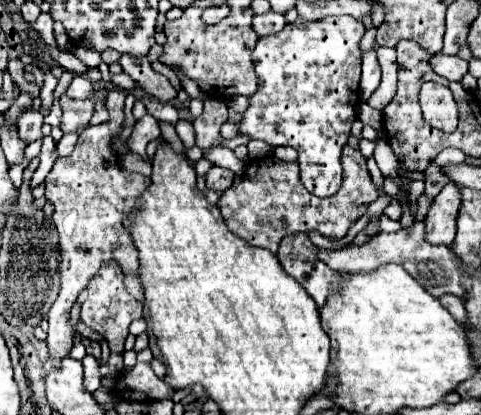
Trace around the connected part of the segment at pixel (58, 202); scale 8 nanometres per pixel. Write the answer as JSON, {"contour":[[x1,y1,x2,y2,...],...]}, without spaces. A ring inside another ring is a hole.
{"contour":[[113,89,106,106,110,110,110,120,98,126,86,128,78,142,74,152,68,158,58,158,46,176,46,198,56,206,54,210,54,224,60,234,60,280,62,290,58,294,58,300,46,314,46,320,50,324,48,328,48,354,54,368,66,358,72,350,74,342,74,328,70,324,70,308,76,302,78,294,88,286,90,276,96,276,100,270,100,264,106,260,116,260,124,274,134,272,138,274,138,252,132,244,130,234,122,226,122,220,134,210,138,196,150,186,150,178,142,174,132,174,120,168,118,156,112,150,112,138,120,132,124,122,125,92]]}

